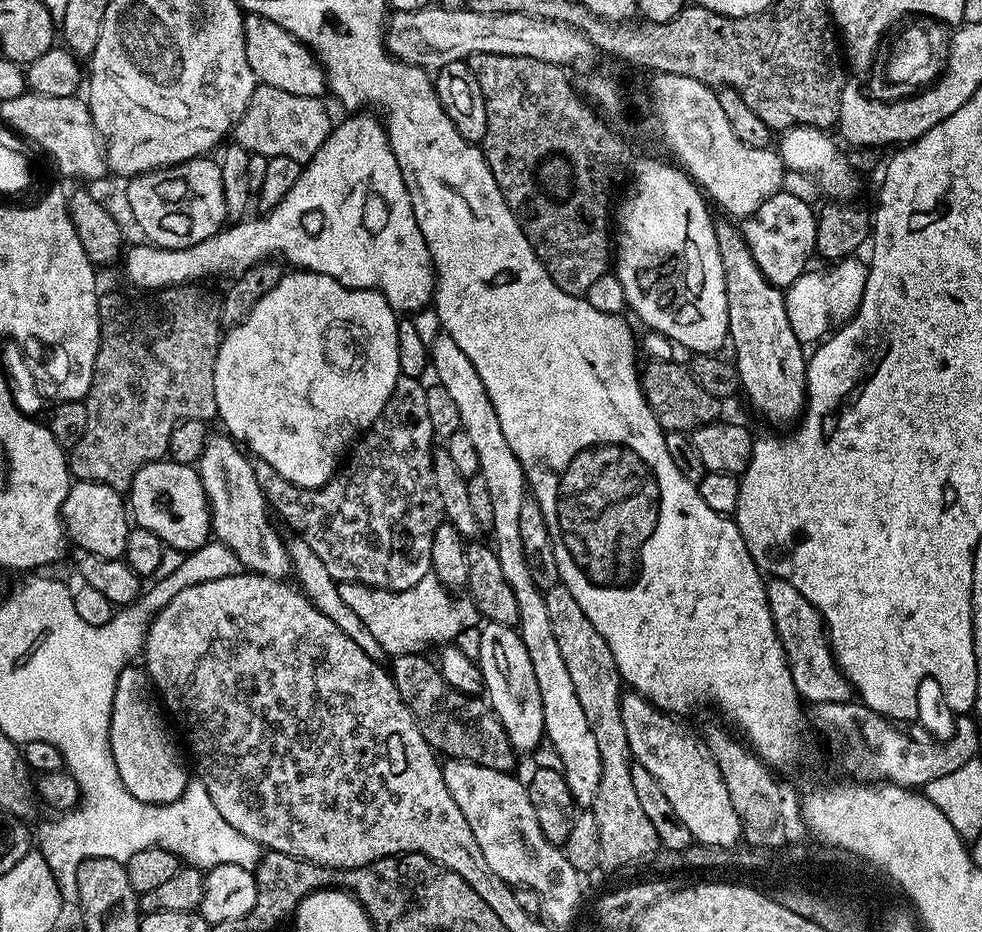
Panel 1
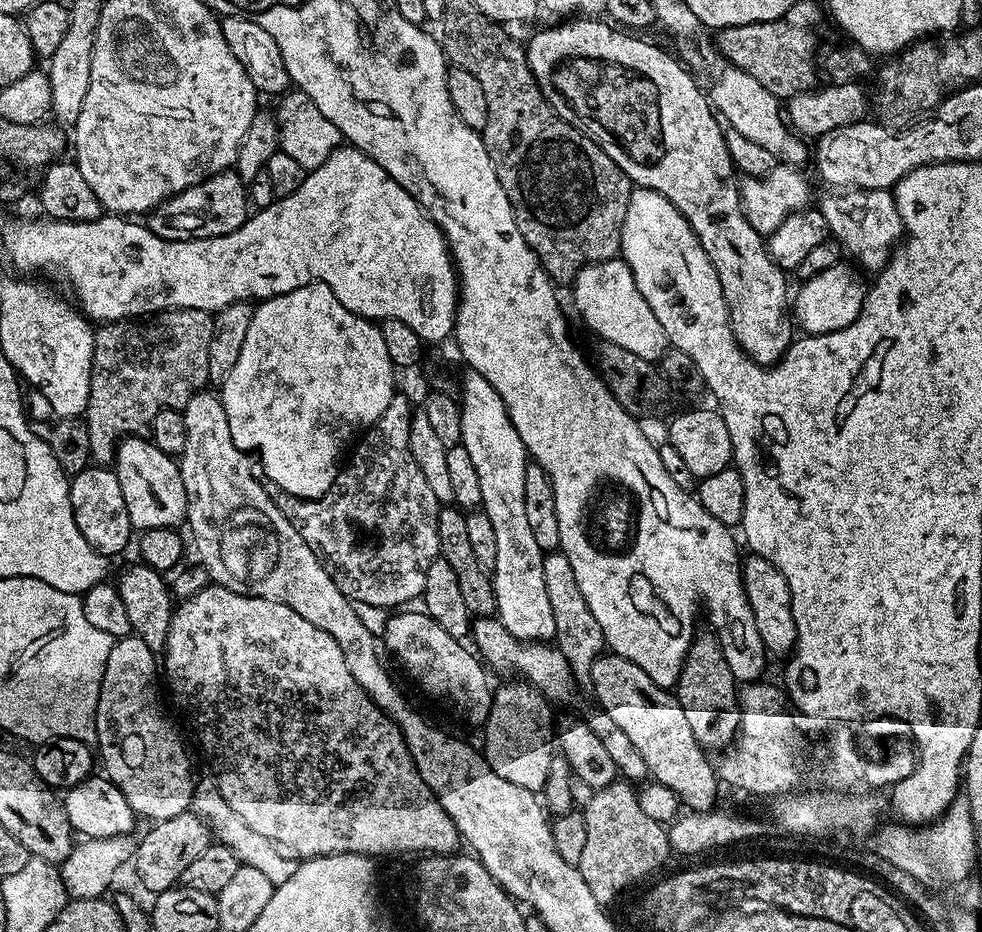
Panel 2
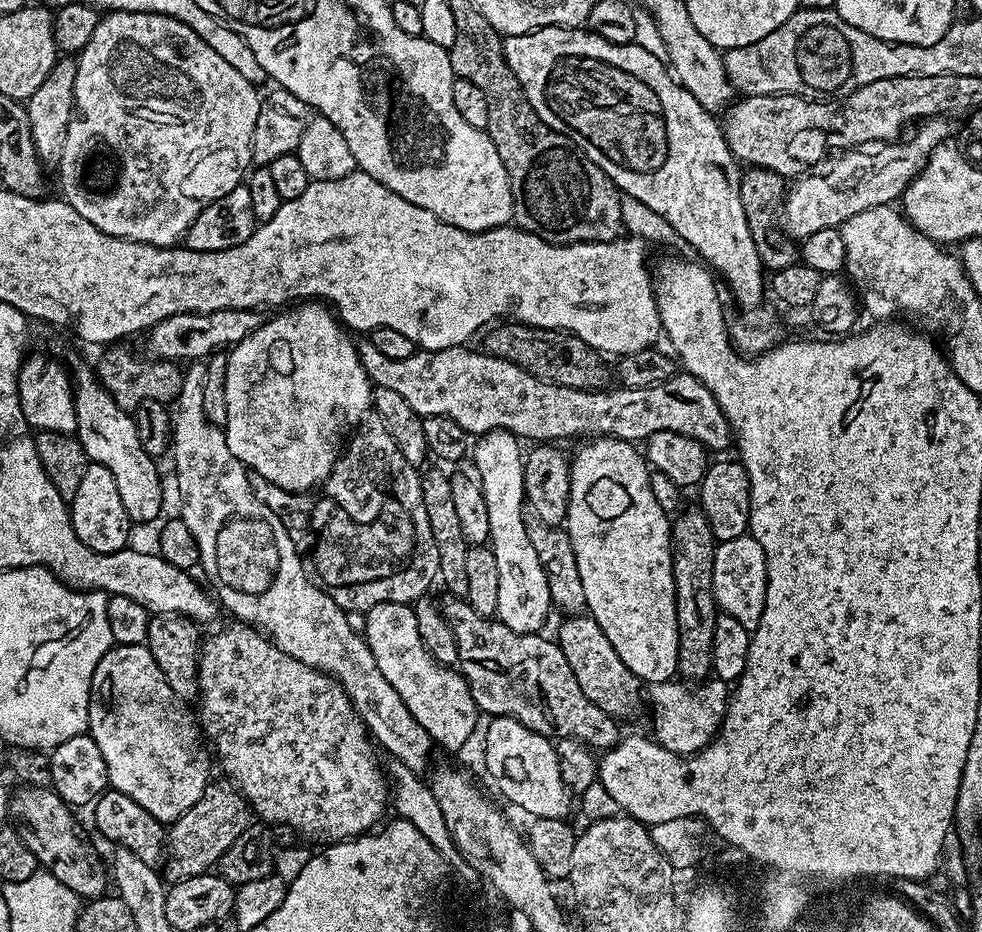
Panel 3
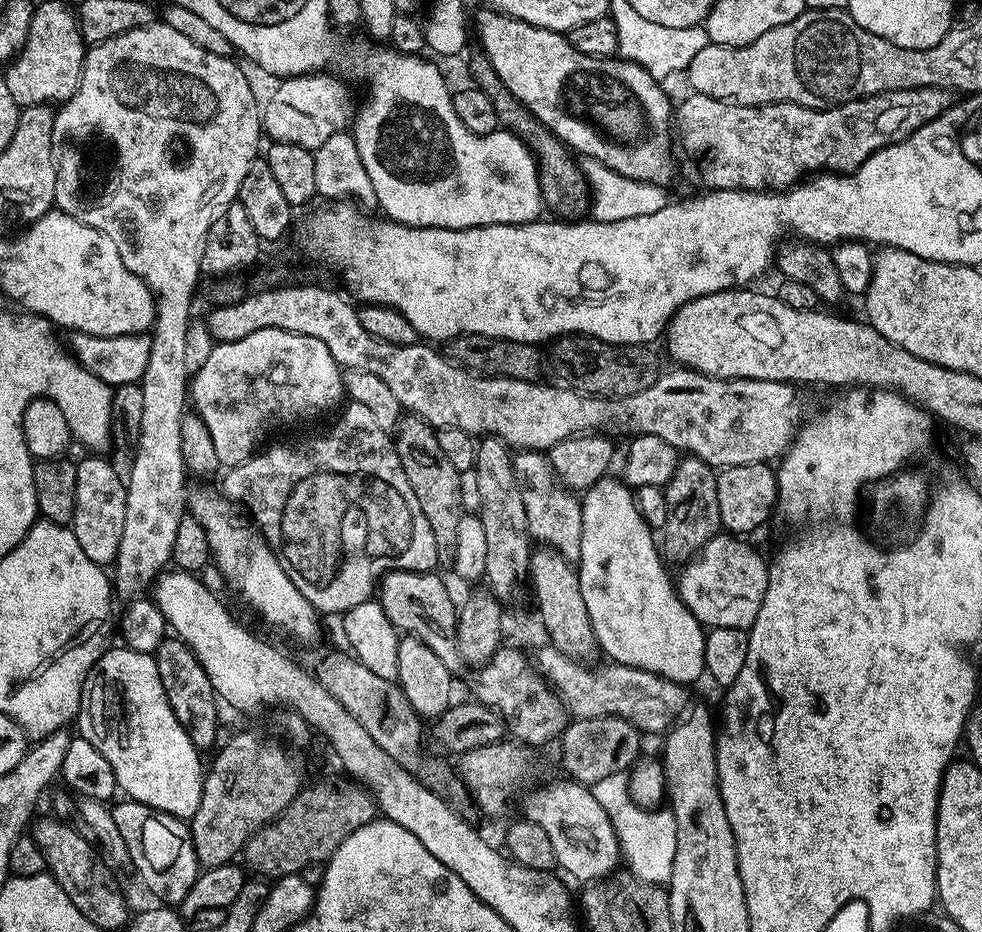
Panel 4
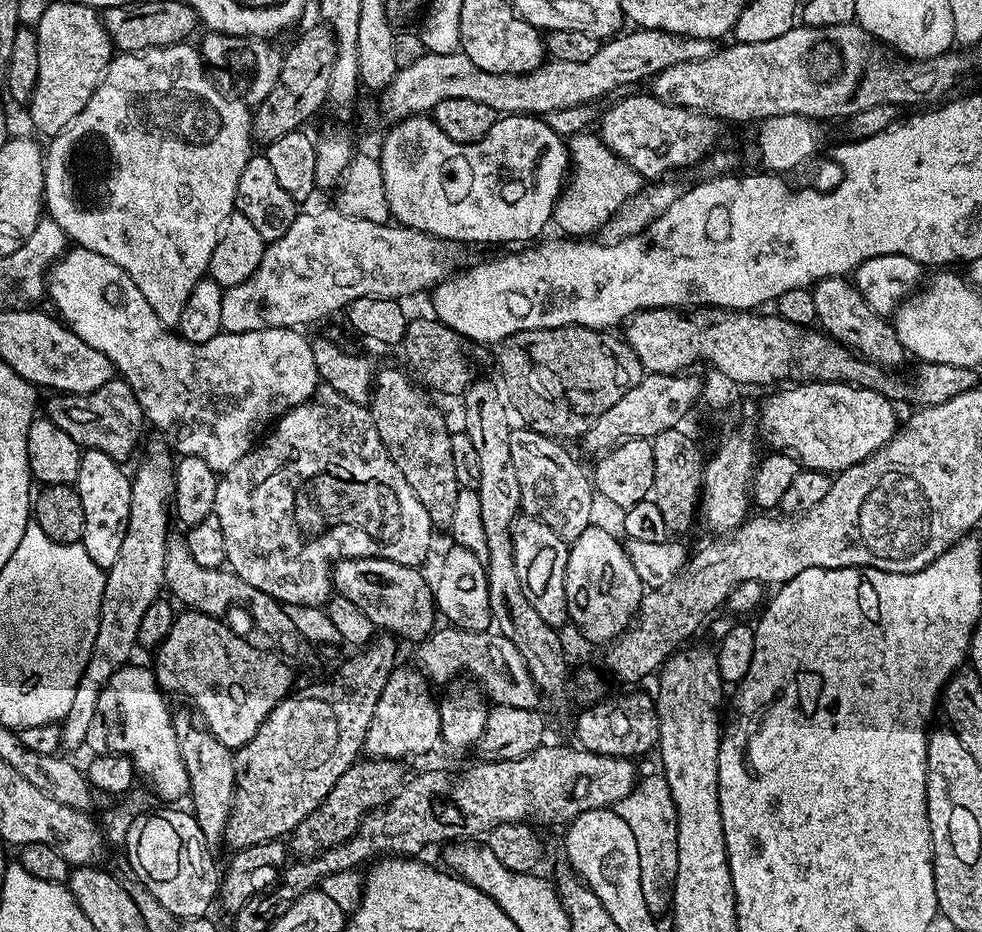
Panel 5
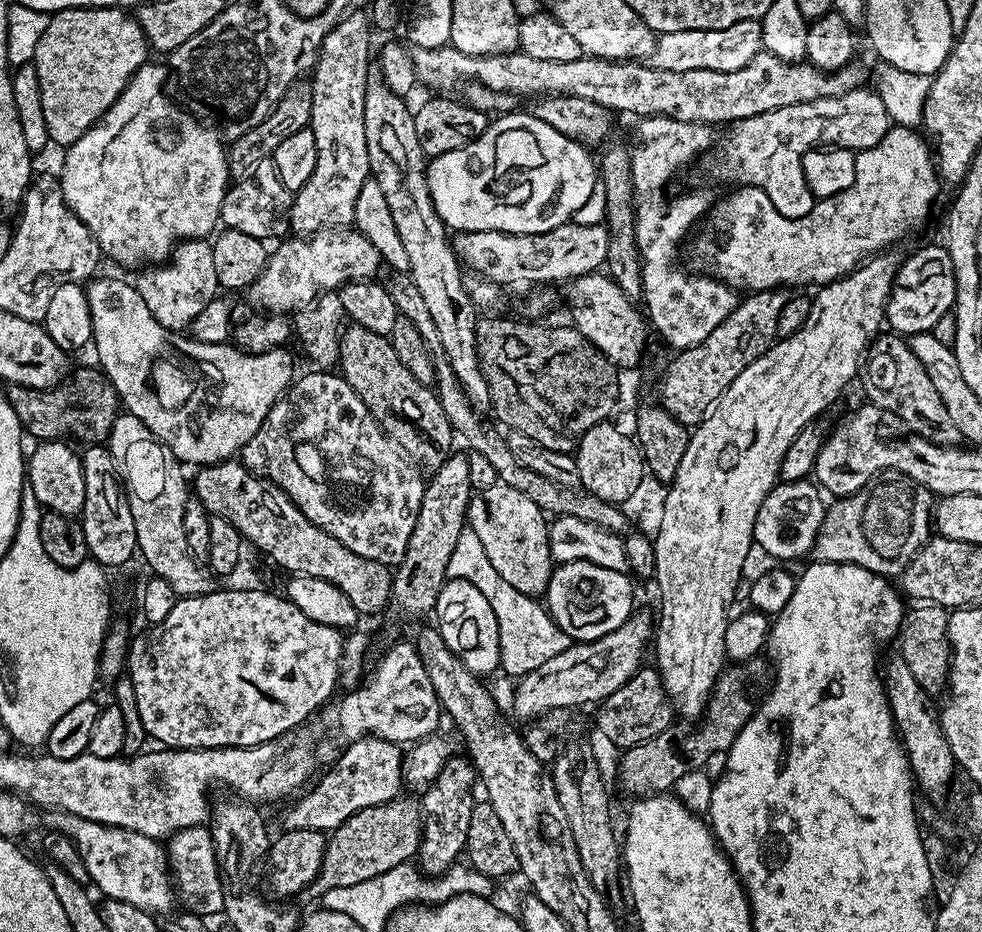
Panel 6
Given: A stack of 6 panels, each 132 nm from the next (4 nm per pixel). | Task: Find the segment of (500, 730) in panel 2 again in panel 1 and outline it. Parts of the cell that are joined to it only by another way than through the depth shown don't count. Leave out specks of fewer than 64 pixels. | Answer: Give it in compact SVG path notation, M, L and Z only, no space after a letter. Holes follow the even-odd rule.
M485 623L481 627L478 665L484 679L486 699L502 722L513 748L520 754L532 754L545 739L544 707L542 694L538 691L538 678L534 678L534 662L530 662L530 654L526 654L519 631L506 624Z

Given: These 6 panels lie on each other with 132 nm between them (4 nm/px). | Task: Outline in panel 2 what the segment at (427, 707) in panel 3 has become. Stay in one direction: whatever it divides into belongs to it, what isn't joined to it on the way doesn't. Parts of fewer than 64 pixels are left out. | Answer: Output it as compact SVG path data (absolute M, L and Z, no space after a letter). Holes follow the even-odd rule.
M400 610L396 613L393 613L389 620L386 623L385 630L382 635L382 640L384 640L390 651L394 652L395 656L400 660L401 664L406 668L407 672L432 696L438 696L444 700L448 700L453 702L453 704L464 714L465 718L476 724L476 726L483 725L485 721L488 720L489 712L492 709L492 693L493 687L488 684L488 676L489 673L483 664L483 661L469 648L469 650L465 647L466 644L454 638L452 634L446 632L446 630L442 629L442 626L438 624L438 622L434 622L430 616L422 611L417 610L417 612L408 612L412 610Z

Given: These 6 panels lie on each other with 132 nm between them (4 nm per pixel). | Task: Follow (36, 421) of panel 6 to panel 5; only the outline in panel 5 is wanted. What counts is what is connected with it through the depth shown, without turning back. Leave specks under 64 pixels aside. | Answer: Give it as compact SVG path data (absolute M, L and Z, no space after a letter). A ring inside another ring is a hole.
M113 378L106 386L98 386L98 390L86 393L85 396L71 394L49 395L46 418L74 438L81 449L102 450L102 454L110 454L118 462L135 450L140 444L140 435L146 429L144 411L138 406L138 400L130 387L122 378Z

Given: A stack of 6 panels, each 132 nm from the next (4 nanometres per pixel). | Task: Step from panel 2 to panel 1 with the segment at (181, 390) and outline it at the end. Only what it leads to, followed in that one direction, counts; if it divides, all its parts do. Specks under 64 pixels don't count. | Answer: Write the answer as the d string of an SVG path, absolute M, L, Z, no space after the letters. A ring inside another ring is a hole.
M199 283L174 284L171 288L161 288L151 294L136 294L131 300L120 292L108 292L99 297L100 302L100 345L98 358L94 362L94 378L86 397L88 417L86 418L86 434L82 434L82 442L70 450L68 456L68 471L76 480L102 482L111 488L117 488L122 494L127 493L132 486L134 474L155 460L163 460L168 455L170 434L176 427L187 420L211 421L216 416L216 399L214 398L214 362L218 358L222 325L220 323L220 300L207 292L207 287Z

